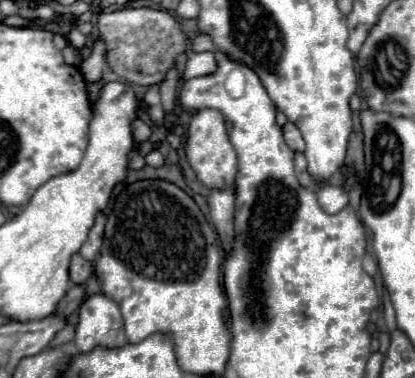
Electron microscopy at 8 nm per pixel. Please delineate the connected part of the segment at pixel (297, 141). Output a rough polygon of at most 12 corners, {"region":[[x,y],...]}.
{"region":[[295,124],[283,126],[283,138],[293,152],[305,150],[303,136]]}

